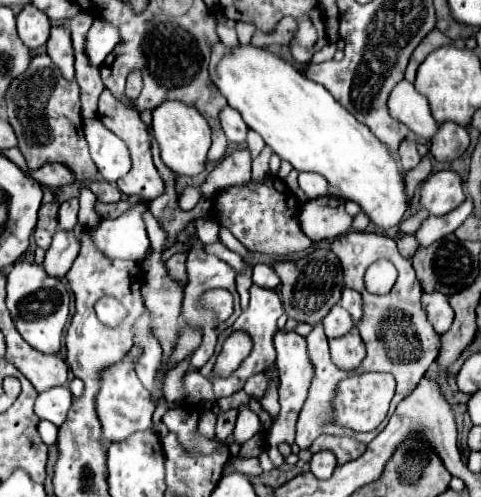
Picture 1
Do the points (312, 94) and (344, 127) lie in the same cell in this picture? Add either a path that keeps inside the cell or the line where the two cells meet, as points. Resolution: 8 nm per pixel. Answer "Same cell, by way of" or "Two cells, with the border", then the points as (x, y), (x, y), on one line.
Same cell, by way of (322, 116)

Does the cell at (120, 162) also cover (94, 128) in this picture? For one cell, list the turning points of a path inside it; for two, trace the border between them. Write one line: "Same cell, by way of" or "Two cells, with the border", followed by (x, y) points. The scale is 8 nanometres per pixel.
Same cell, by way of (120, 161)

